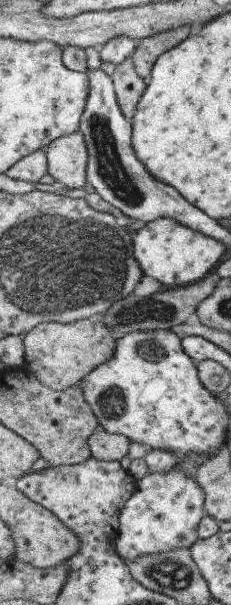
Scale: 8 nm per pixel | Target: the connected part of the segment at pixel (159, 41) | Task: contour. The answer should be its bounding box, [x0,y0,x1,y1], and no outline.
[131,25,192,80]

